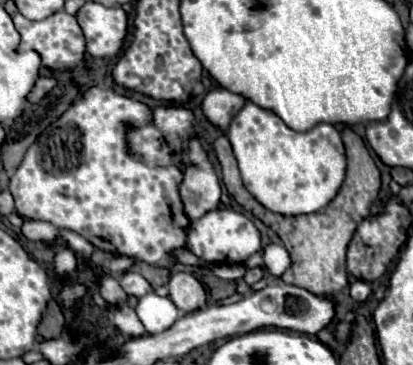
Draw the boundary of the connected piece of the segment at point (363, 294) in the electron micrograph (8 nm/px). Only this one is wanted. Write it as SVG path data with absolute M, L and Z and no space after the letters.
M358 280L358 282L354 282L354 284L350 286L350 296L352 296L354 300L358 300L358 302L364 302L370 292L372 292L372 288L370 288L370 284L364 282L364 280Z

